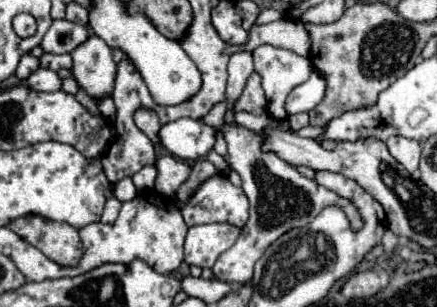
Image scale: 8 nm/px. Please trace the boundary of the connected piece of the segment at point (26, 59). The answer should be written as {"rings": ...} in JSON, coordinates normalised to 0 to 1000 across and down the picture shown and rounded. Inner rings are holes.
{"rings":[[[55,176],[50,182],[50,195],[46,195],[46,208],[41,208],[41,228],[37,228],[37,248],[46,254],[46,261],[59,261],[78,228],[87,228],[92,221],[92,208],[87,208],[87,189],[78,189],[73,176]]]}

